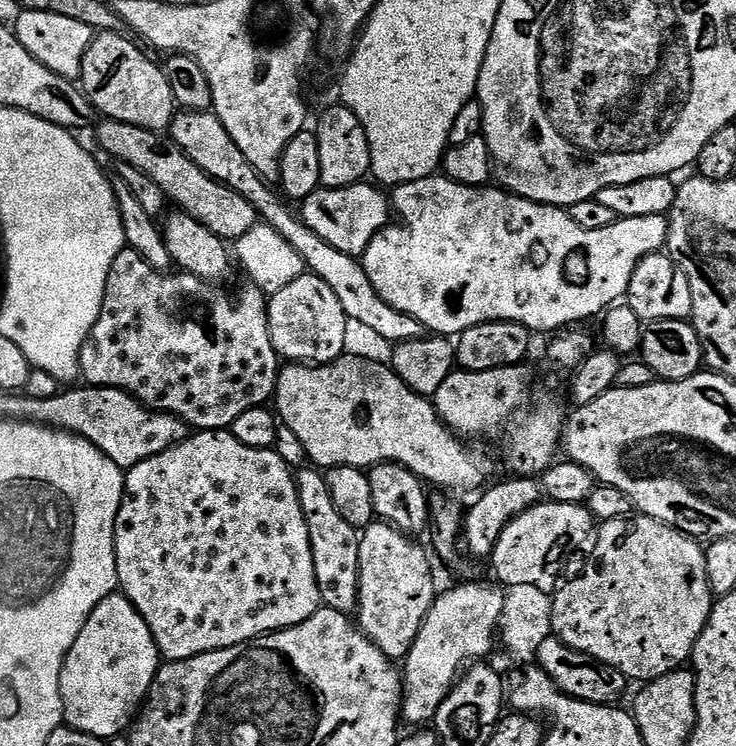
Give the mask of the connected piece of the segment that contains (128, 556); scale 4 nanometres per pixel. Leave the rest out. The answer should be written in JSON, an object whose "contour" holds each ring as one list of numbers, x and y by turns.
{"contour":[[228,430,197,431,195,434,189,435,188,439,183,440,182,443,175,444,173,448,167,448,162,454,154,454,142,462,138,462,138,466,127,469,124,478,124,497,120,503,118,518,116,519,116,529,114,530,114,546,116,547,119,591,128,597,129,602,138,610,138,614,142,614,146,626,150,626,150,634,154,634,154,642,165,661,189,660,198,654,206,654,207,652,222,650,230,646,238,646,239,644,249,644,250,641,256,640,260,636,267,636,270,632,284,632,288,628,293,628,302,622,306,622,322,606,320,591,318,590,318,578,314,574,314,554,310,546,310,530,306,530,306,518,302,514,302,502,296,489,296,478,293,469,289,468,286,462,282,462,282,458,272,448,251,448,246,446,242,442,238,442,238,438,234,438,231,431]]}

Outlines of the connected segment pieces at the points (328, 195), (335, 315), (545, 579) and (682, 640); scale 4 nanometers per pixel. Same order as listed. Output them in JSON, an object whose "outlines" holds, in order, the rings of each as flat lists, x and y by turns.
{"outlines":[[[368,183,352,184,348,188,321,186,314,194,310,194,310,198,302,202,304,225,314,230,314,234,318,234,322,242,330,242,334,250,342,250,342,254,347,256,363,257,372,239,390,224,389,197,383,196,379,192,381,189,375,183,372,183,373,185]],[[305,274,295,278,294,282,290,282,288,286,270,296,268,302,268,329,270,330,270,338,276,355,281,361,313,366,329,364,332,360,345,355,344,343,348,340,348,328,350,329,348,316,342,310,341,304,338,303,334,290,330,290,330,286,326,282,322,282,322,278]],[[541,502,526,510,526,514,518,514,518,518,504,527,492,551,490,563,501,585,506,584,504,586,509,589,534,586,552,594,558,588,556,579,560,576,560,563,567,556,574,555,587,540,589,543,593,536,594,521,585,505]],[[633,514,626,520,603,521,595,533,595,544,588,569,555,593,552,601,555,639,620,670,632,682,657,680,685,667,696,649,714,603,706,568,706,551,701,541,693,540,660,520]]]}

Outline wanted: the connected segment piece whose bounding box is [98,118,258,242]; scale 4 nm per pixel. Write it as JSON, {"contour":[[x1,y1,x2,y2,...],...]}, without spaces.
{"contour":[[101,119,100,144,121,164,129,164,134,169,148,175,161,187,167,199,179,211,201,220,214,234,218,234,225,242,235,242,242,238,258,223,256,208,242,198,232,188,227,188,220,181,206,174,193,160,167,135,151,132,138,126,119,124,116,120]]}

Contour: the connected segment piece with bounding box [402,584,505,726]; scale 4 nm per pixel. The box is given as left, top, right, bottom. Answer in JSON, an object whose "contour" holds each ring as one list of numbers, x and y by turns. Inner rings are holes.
{"contour":[[460,584,437,595,410,654,402,664,402,716,405,721,420,724,416,726,431,725,437,710,442,702,446,702,453,684,465,669,488,658,492,647,497,646,505,593,496,588,488,584]]}

